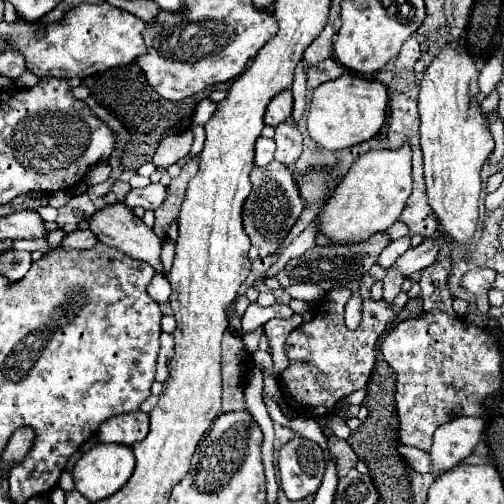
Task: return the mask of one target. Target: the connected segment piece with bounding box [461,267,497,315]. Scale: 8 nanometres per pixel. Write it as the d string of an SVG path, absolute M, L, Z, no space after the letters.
M477 267L477 269L471 269L463 275L461 279L461 287L465 287L467 291L475 293L477 297L477 307L487 315L487 309L489 309L489 301L487 301L487 293L489 289L493 287L495 283L495 271L493 269L487 269L487 267Z

